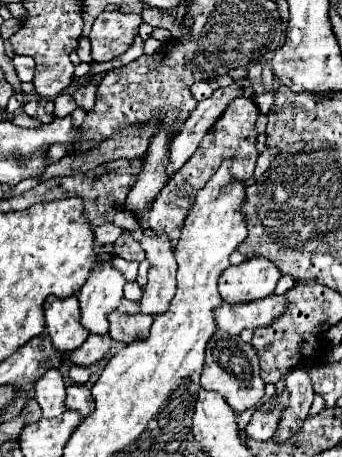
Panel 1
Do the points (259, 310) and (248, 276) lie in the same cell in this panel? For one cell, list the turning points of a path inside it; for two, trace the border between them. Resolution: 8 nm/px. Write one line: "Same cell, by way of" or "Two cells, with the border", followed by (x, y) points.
Two cells, with the border (223, 302), (233, 304), (249, 303), (257, 301), (258, 299), (264, 299), (264, 297), (269, 297), (270, 295), (274, 294)

